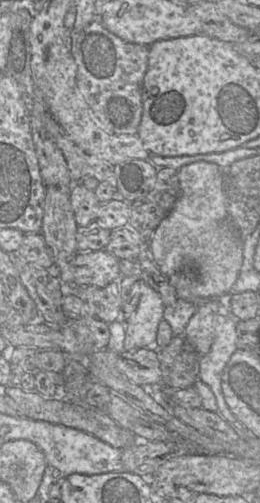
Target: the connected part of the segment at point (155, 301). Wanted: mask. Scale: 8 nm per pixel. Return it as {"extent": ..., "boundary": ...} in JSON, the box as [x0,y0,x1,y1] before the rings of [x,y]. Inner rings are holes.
{"extent":[125,284,165,351],"boundary":[[[148,284],[143,285],[138,305],[125,321],[125,351],[155,346],[158,327],[164,319],[164,308],[165,304],[160,294]]]}

